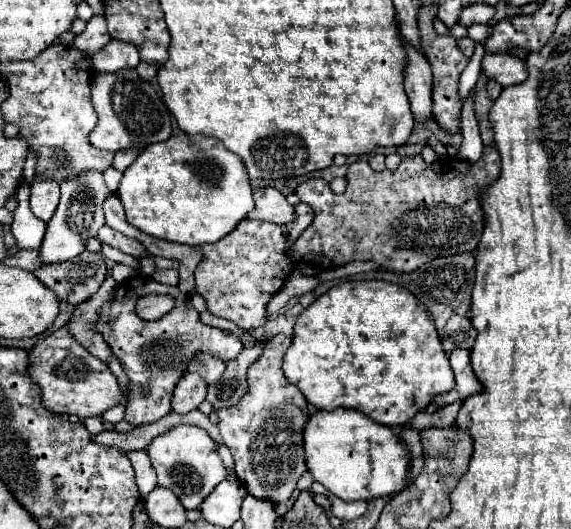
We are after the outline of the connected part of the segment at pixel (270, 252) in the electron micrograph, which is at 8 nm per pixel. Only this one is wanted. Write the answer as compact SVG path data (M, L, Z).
M296 205L296 219L292 223L276 225L264 221L242 219L234 231L222 237L218 243L200 245L202 259L194 271L196 291L206 299L212 315L224 317L236 323L240 329L256 329L266 323L268 299L284 285L292 267L286 267L288 247L300 237L300 233L312 223L314 213L308 205Z

